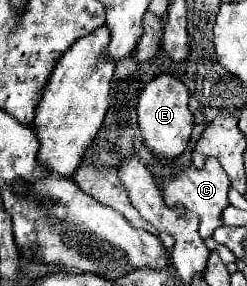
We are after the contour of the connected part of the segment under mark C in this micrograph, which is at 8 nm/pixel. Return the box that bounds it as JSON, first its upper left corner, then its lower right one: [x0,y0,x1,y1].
[159,158,229,238]

